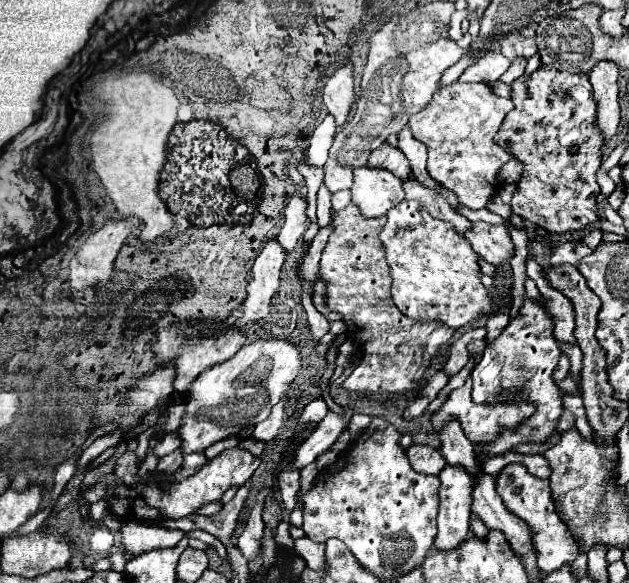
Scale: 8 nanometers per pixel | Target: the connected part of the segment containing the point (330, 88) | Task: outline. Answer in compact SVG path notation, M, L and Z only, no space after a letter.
M351 66L339 68L325 84L323 90L323 102L329 110L329 114L335 118L337 128L343 128L349 116L349 110L355 102L355 90L353 90L353 76Z

